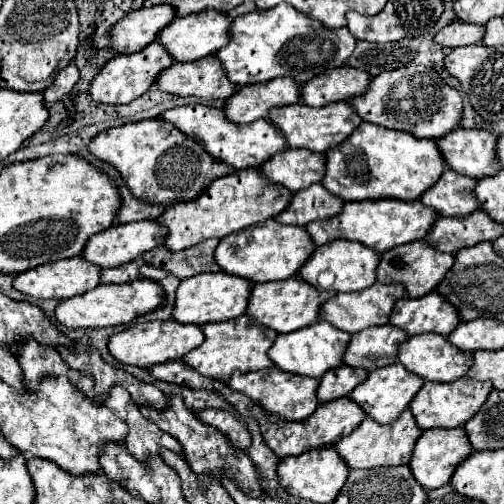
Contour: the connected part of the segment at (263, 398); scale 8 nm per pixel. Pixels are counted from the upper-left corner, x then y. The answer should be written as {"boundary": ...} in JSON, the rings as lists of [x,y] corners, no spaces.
{"boundary":[[[277,367],[269,369],[269,371],[249,371],[249,373],[235,373],[229,381],[229,385],[239,391],[245,393],[247,397],[251,397],[255,403],[259,403],[265,411],[279,415],[281,419],[289,419],[289,421],[303,421],[305,417],[309,417],[317,405],[317,387],[319,387],[319,379],[313,377],[301,377],[301,375],[291,375],[285,373]]]}

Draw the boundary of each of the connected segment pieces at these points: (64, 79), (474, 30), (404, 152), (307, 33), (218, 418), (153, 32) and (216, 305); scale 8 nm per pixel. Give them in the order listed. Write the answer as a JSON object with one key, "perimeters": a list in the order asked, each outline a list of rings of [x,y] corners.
{"perimeters":[[[[67,65],[65,69],[61,69],[57,75],[55,75],[55,79],[53,79],[53,85],[51,87],[47,87],[45,91],[43,91],[43,95],[45,95],[45,101],[47,103],[55,103],[55,101],[59,101],[61,97],[65,97],[71,89],[73,89],[73,85],[79,81],[79,69],[77,69],[77,65]]],[[[453,21],[451,25],[443,27],[437,35],[435,41],[447,49],[455,49],[455,47],[463,47],[463,45],[475,45],[481,43],[485,35],[485,27],[483,25],[471,25],[471,23],[463,23],[463,21]]],[[[363,121],[341,145],[327,151],[327,173],[321,183],[343,201],[415,201],[439,181],[445,167],[447,163],[433,139],[417,139],[411,133]]],[[[277,5],[267,11],[253,11],[235,17],[231,25],[231,41],[217,51],[217,59],[235,85],[253,85],[271,81],[275,77],[293,77],[299,83],[313,79],[329,69],[343,67],[355,49],[355,37],[349,29],[325,29],[317,21],[309,21],[303,13],[297,13],[293,5]]],[[[201,409],[201,413],[197,413],[197,417],[203,423],[219,429],[225,437],[229,437],[229,441],[237,449],[245,451],[251,445],[251,433],[247,431],[245,423],[237,417],[233,417],[229,411],[225,411],[225,409]]],[[[149,5],[125,15],[113,29],[113,49],[117,53],[137,53],[157,39],[157,33],[175,19],[173,5]]],[[[225,271],[201,273],[201,275],[193,275],[189,279],[183,279],[177,289],[173,319],[179,323],[195,323],[195,325],[235,319],[245,313],[249,295],[251,295],[251,287],[253,287],[251,281],[237,277],[237,275],[229,275]]]]}

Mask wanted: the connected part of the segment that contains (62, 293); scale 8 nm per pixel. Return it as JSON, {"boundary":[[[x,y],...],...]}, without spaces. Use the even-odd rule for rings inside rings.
{"boundary":[[[83,255],[71,257],[71,259],[61,259],[61,261],[53,261],[53,263],[45,263],[39,267],[33,267],[21,275],[17,275],[15,279],[15,289],[21,293],[27,293],[31,297],[39,297],[39,299],[69,299],[73,295],[81,295],[87,293],[91,289],[95,289],[101,281],[101,267],[89,263]]]}

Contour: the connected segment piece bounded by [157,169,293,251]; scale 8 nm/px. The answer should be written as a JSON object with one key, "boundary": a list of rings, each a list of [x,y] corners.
{"boundary":[[[243,169],[235,171],[227,177],[215,179],[209,189],[199,195],[193,201],[171,205],[165,209],[165,213],[157,219],[169,229],[169,235],[165,239],[165,247],[173,251],[189,249],[189,245],[197,245],[205,239],[223,239],[231,233],[237,233],[241,229],[247,229],[251,225],[257,225],[261,221],[267,221],[281,211],[289,207],[293,199],[293,191],[285,189],[283,185],[277,187],[277,183],[271,183],[263,177],[259,169]]]}

